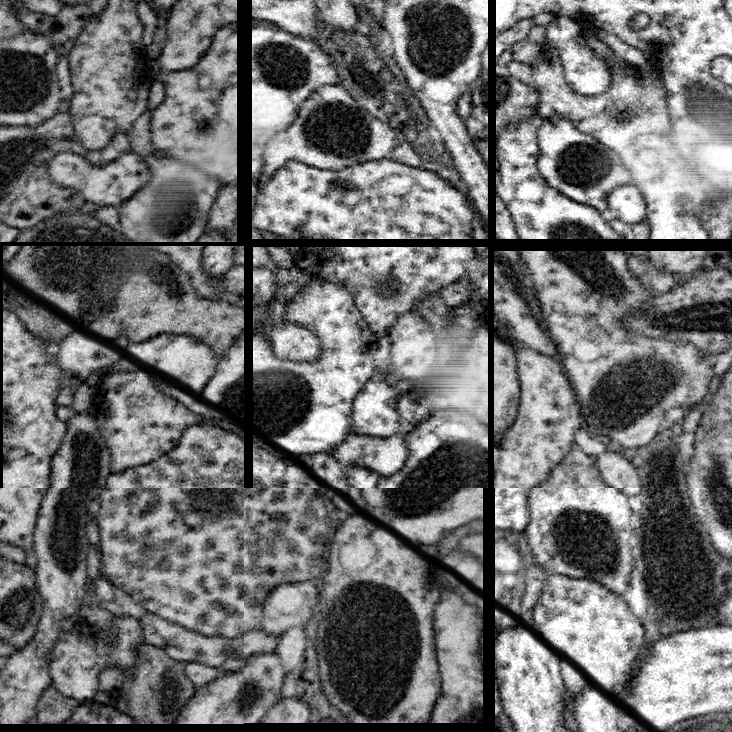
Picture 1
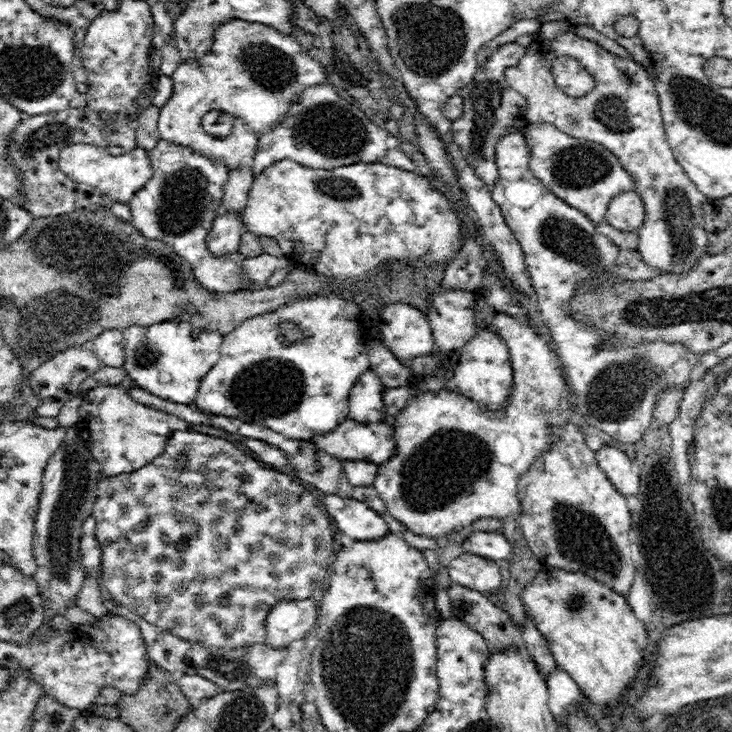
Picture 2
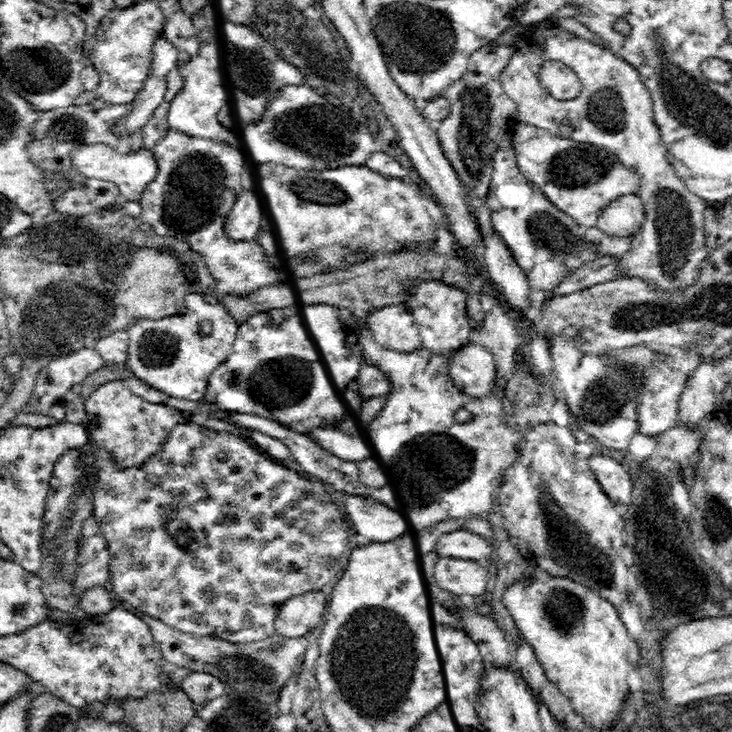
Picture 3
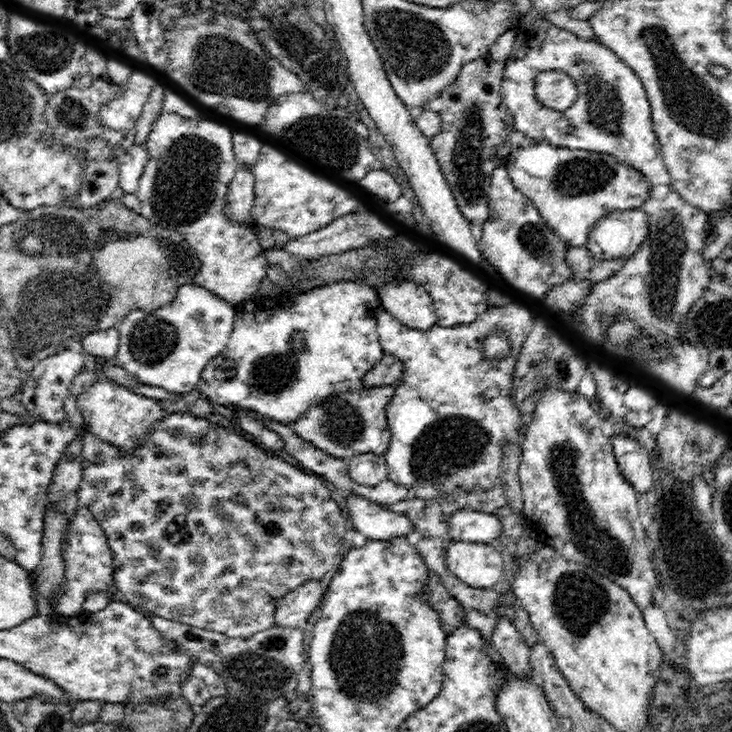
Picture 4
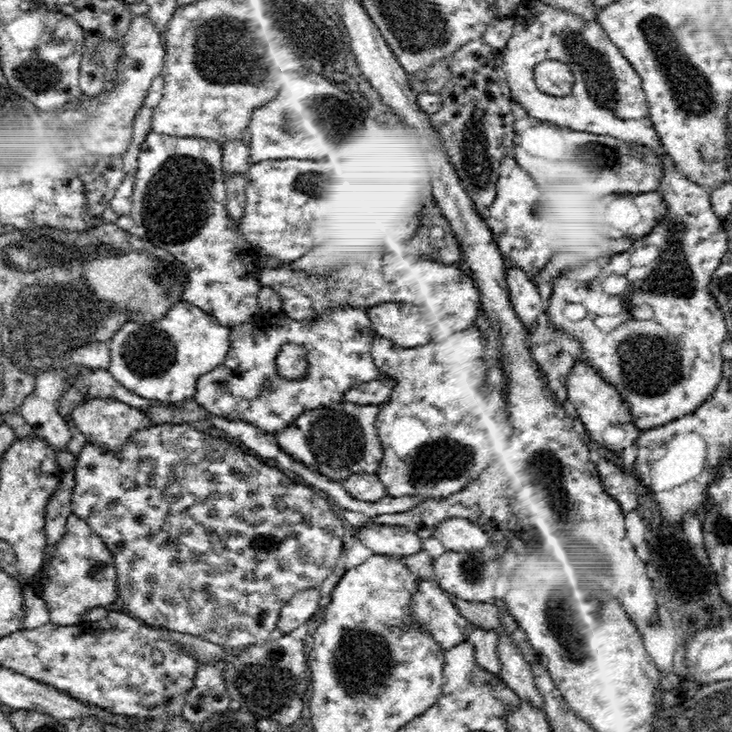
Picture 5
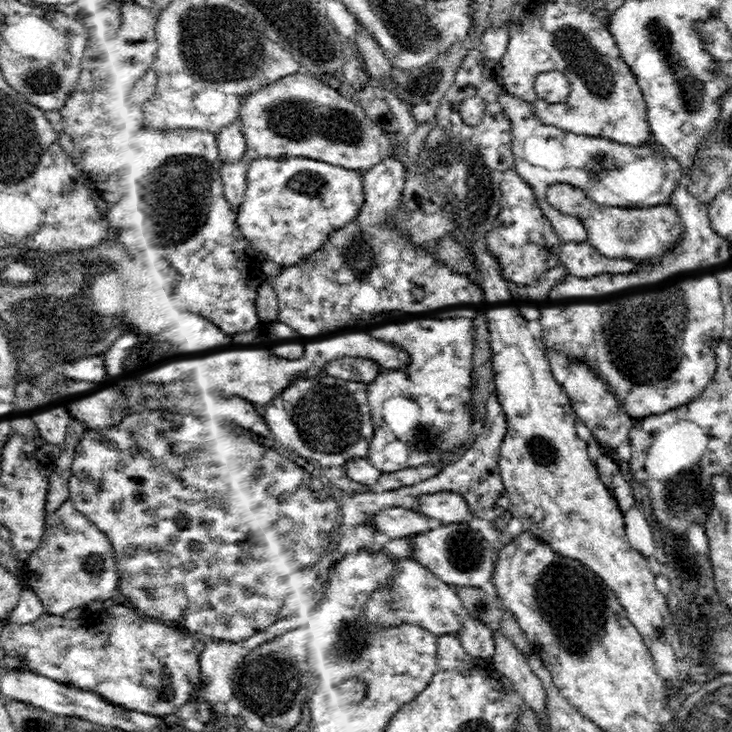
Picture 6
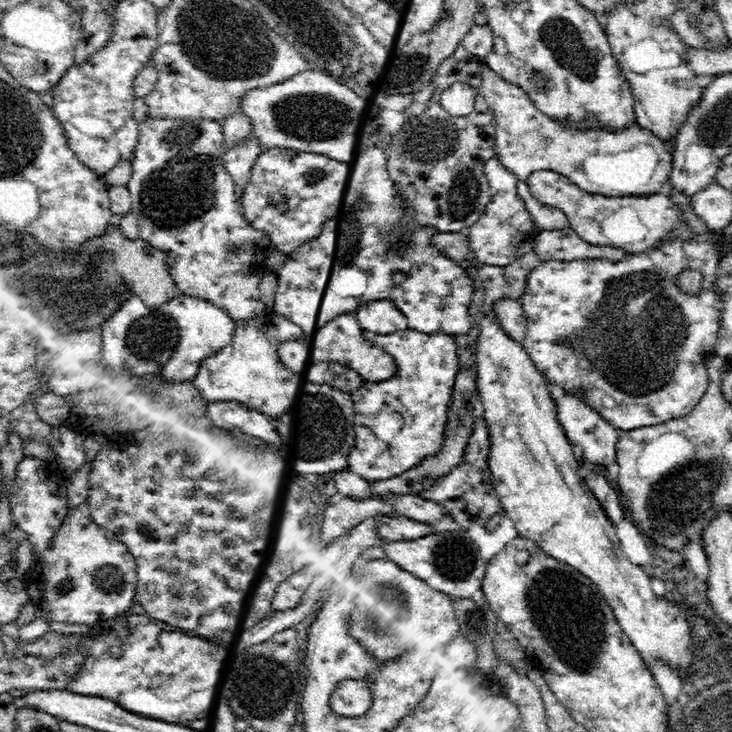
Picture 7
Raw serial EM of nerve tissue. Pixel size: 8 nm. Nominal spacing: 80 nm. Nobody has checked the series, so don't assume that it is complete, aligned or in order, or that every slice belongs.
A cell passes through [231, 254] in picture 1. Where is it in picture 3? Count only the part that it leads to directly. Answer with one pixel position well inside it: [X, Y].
[243, 225]

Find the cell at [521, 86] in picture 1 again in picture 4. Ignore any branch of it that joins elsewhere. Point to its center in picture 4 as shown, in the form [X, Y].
[474, 140]

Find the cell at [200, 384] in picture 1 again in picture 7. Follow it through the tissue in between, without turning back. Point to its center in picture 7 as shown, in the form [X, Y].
[170, 341]

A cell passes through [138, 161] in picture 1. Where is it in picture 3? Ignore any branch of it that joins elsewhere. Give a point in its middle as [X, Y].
[132, 173]

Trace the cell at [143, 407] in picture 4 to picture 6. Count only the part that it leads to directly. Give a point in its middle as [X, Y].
[107, 406]

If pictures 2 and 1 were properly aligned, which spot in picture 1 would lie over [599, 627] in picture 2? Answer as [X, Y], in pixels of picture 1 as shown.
[598, 638]

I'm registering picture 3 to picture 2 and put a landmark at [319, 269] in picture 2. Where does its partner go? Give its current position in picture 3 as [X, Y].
[304, 274]

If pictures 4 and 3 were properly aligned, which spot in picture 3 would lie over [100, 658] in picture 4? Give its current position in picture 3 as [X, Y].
[101, 662]

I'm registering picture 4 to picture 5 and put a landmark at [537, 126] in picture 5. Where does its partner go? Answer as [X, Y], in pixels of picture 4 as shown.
[531, 144]

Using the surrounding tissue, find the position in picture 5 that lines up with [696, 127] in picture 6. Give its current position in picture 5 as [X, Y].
[694, 120]

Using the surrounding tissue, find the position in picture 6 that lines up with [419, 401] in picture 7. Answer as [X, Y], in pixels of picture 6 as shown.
[430, 389]

